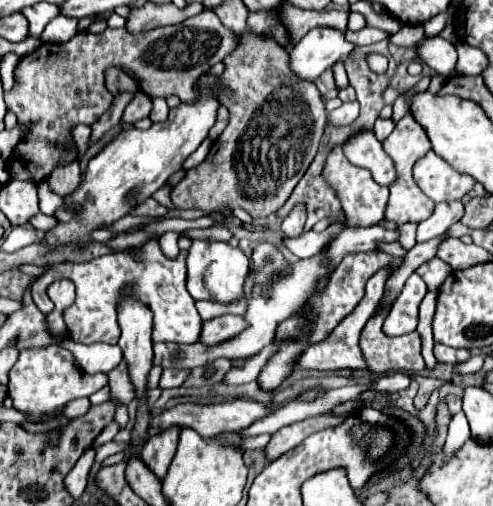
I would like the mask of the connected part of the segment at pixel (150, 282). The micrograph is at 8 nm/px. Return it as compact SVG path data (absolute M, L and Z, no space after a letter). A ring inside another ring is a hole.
M152 237L140 247L128 247L118 253L108 253L84 263L64 261L44 265L44 273L32 287L32 299L44 315L54 309L54 303L46 295L46 287L56 279L70 279L76 285L76 301L64 309L62 317L74 341L108 341L117 344L120 337L118 303L124 297L132 297L144 303L152 313L152 341L196 343L202 327L202 319L194 307L194 299L186 289L186 257L188 251L180 251L176 259L164 257L158 241Z

